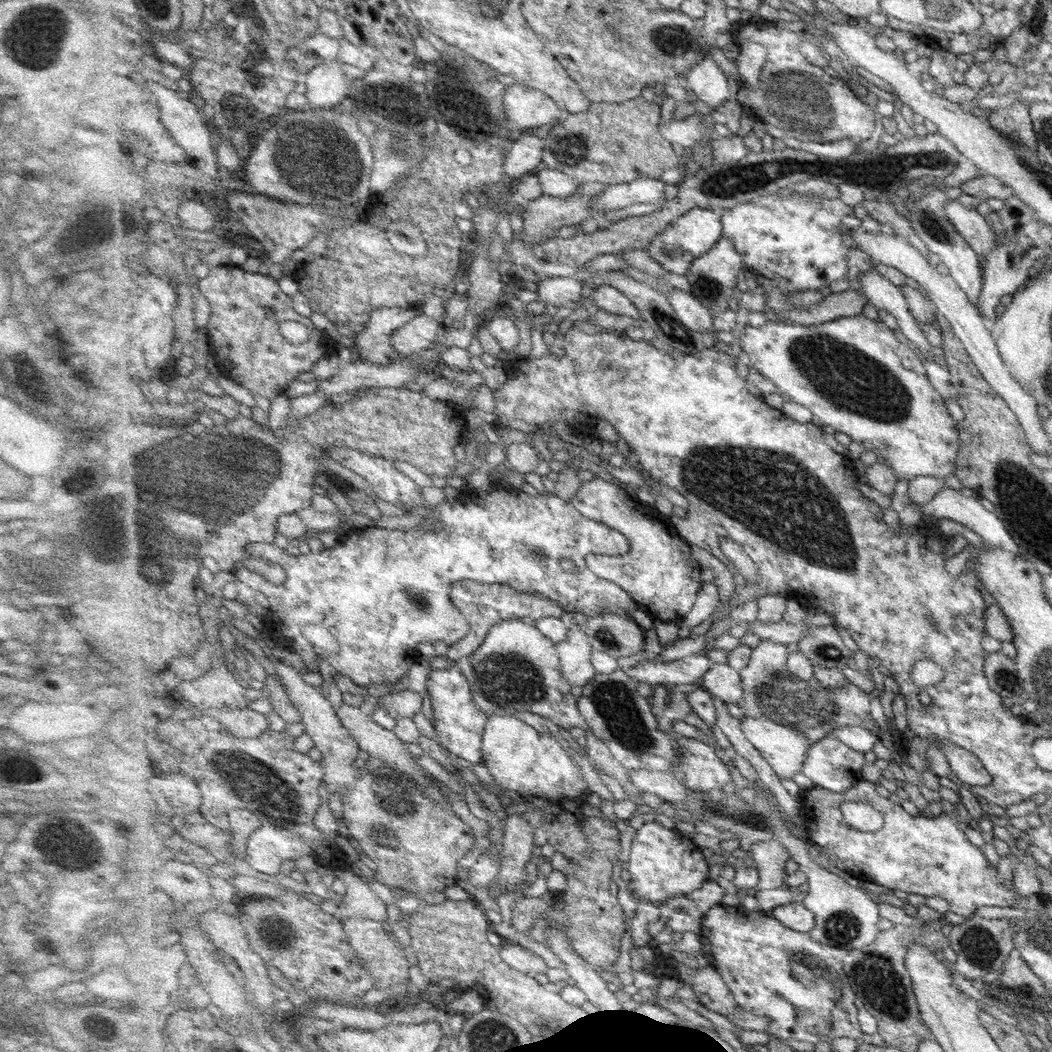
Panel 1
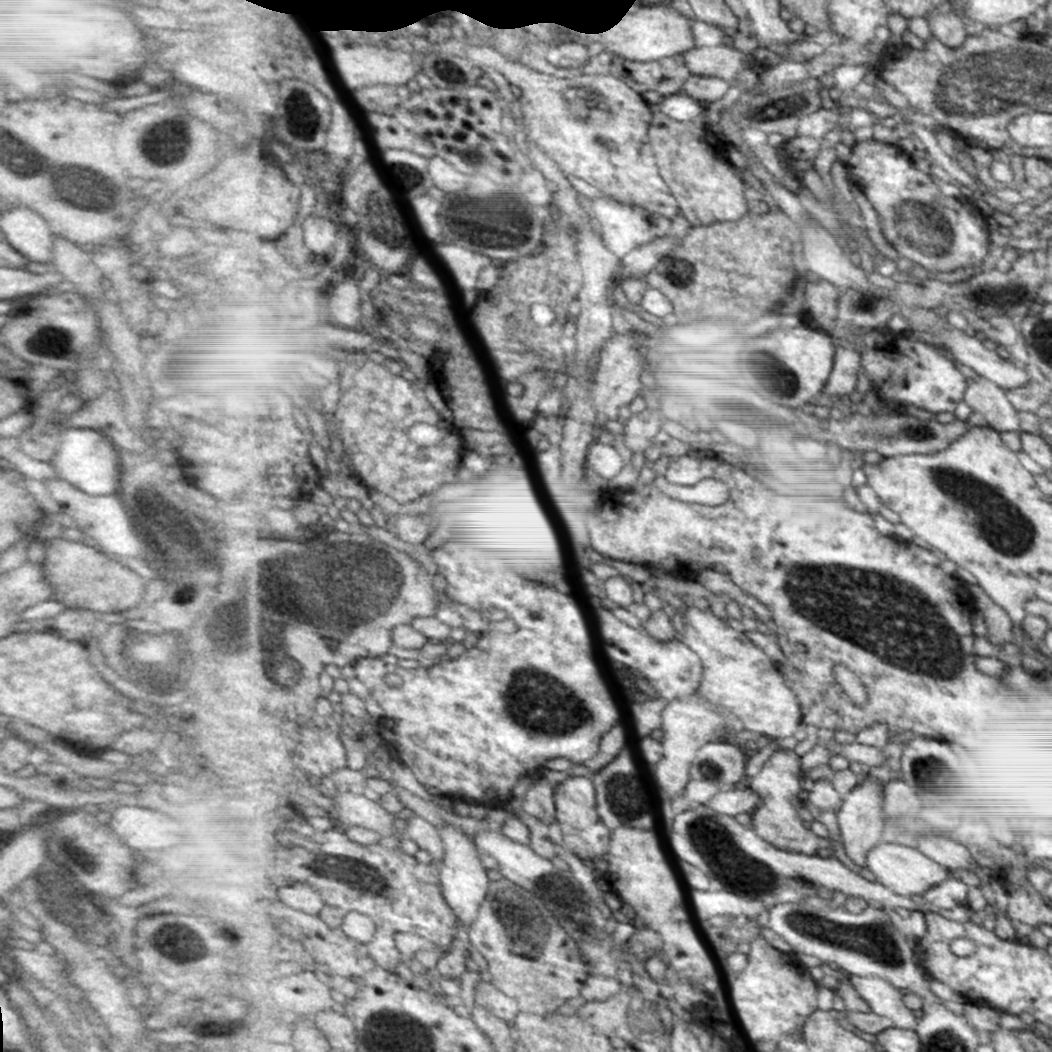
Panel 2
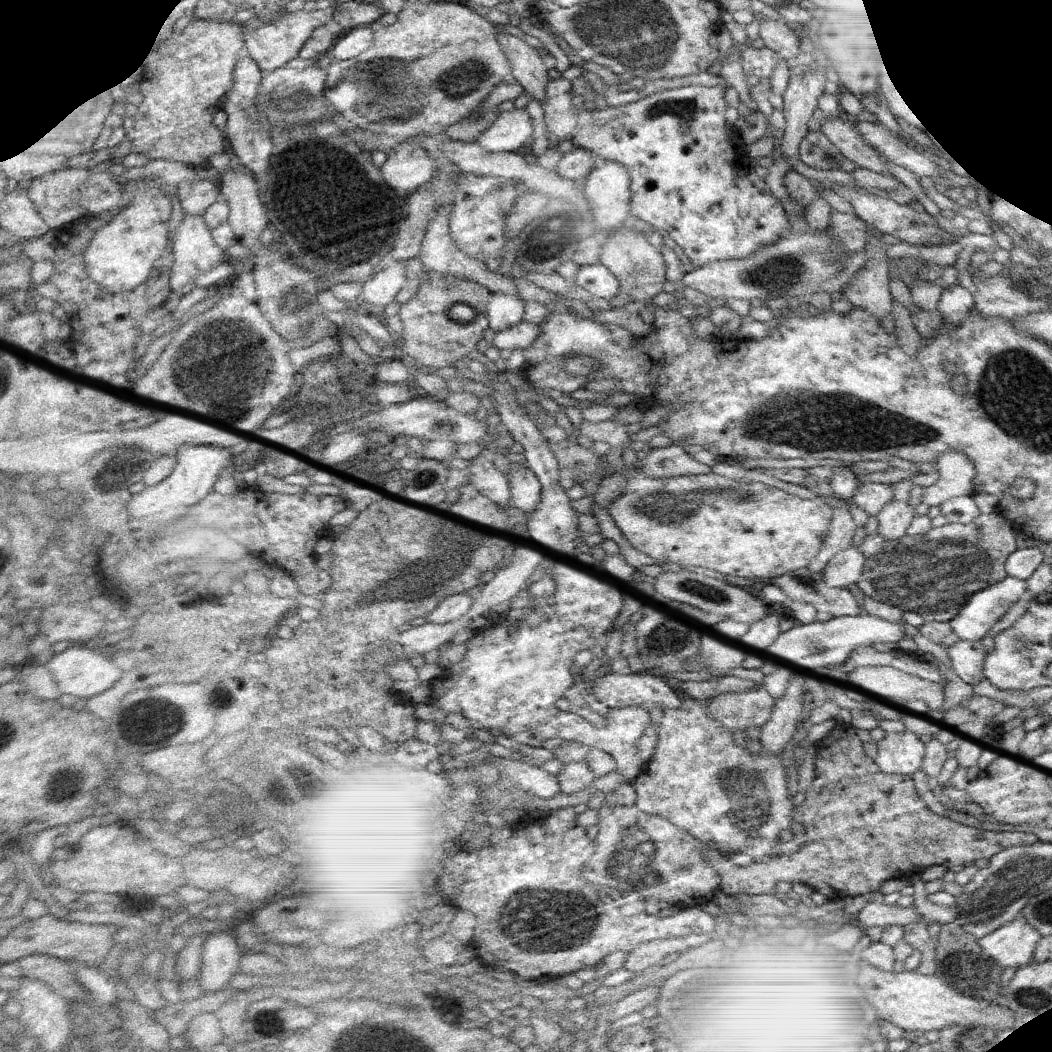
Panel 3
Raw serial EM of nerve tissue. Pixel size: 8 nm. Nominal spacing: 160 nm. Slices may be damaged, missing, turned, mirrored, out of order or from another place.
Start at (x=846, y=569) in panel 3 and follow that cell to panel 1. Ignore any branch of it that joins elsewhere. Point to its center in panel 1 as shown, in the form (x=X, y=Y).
(x=692, y=670)

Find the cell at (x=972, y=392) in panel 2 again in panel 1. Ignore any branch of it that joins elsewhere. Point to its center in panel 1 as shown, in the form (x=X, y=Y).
(x=882, y=295)

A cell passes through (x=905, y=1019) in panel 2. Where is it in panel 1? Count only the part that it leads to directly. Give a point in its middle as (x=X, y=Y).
(x=771, y=858)

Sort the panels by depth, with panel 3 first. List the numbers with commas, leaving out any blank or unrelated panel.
3, 1, 2

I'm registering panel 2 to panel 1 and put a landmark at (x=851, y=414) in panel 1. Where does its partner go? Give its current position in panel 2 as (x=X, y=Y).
(x=965, y=539)

